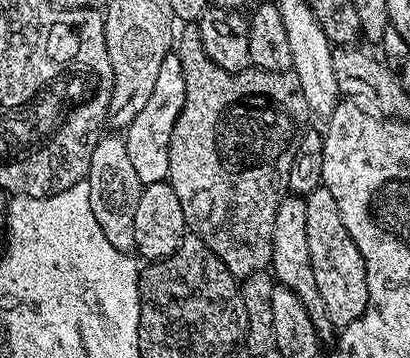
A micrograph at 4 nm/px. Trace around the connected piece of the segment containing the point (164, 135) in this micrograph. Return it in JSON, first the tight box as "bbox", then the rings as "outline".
{"bbox":[123,53,184,185],"outline":[[[170,53],[163,57],[163,63],[159,65],[159,74],[155,76],[155,89],[151,89],[147,105],[139,109],[139,117],[131,121],[123,135],[127,153],[131,157],[131,165],[143,185],[163,182],[169,178],[169,142],[184,100],[183,67],[179,65],[177,54]]]}

